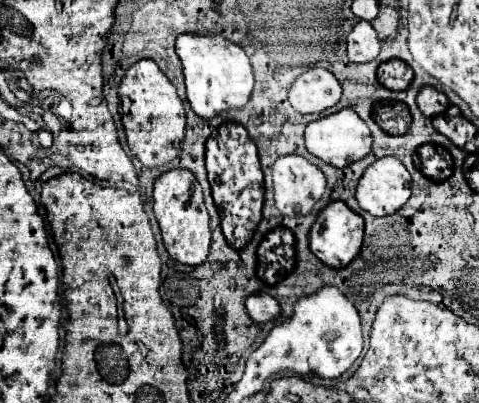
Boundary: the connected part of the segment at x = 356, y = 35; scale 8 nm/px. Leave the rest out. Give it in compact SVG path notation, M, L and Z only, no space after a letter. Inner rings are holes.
M359 21L347 35L347 59L353 63L367 63L379 55L381 43L377 31L367 21Z

